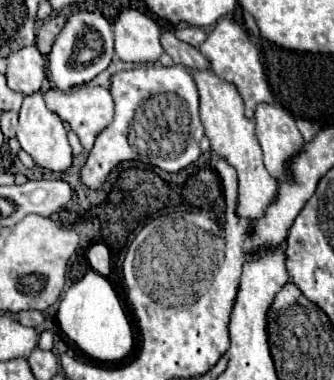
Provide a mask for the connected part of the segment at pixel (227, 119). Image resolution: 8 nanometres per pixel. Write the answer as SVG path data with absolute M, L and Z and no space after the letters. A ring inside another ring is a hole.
M192 71L200 93L200 119L210 139L212 151L226 159L238 173L238 207L236 213L250 223L264 217L266 209L278 195L276 179L266 171L262 163L262 149L254 133L254 121L244 117L244 103L232 83L216 77L214 71Z

